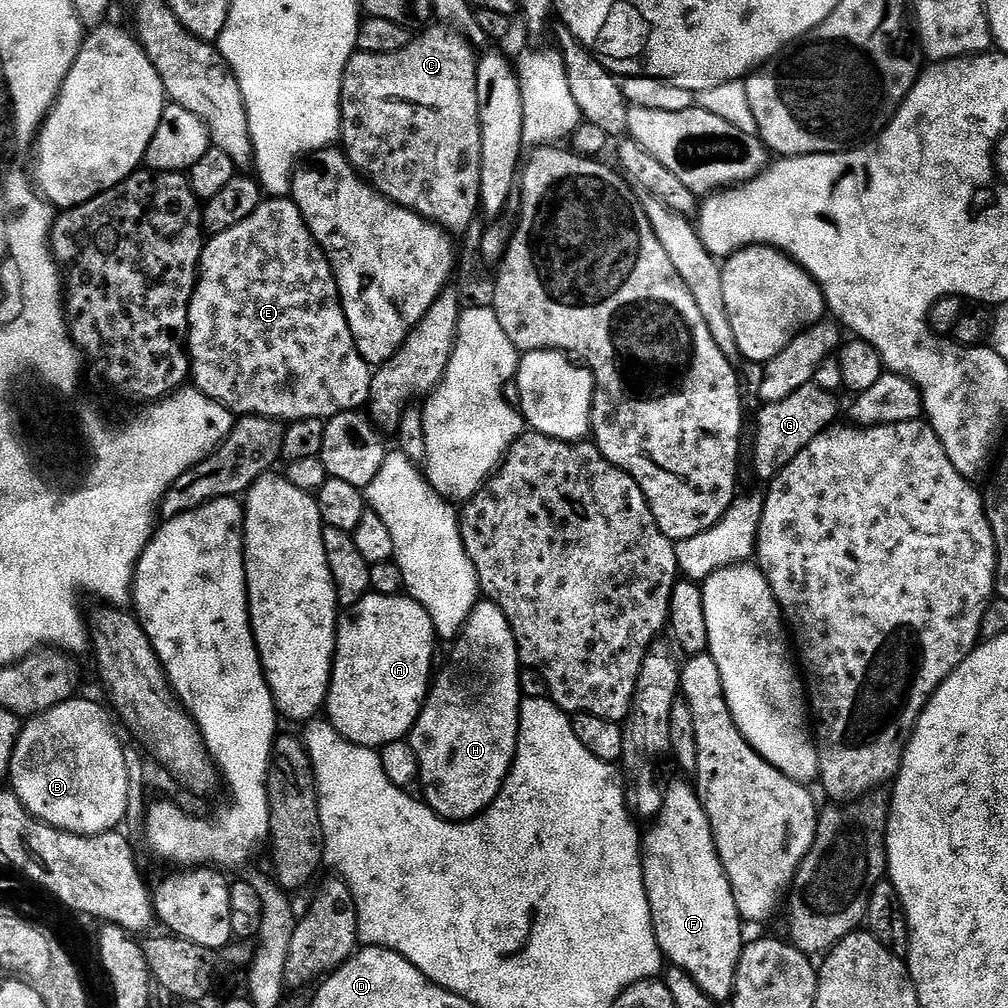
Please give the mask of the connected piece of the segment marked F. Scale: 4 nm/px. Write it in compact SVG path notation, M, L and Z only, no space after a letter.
M688 784L667 785L662 810L654 817L656 825L642 840L652 925L669 965L686 970L712 1001L731 1001L736 991L738 962L746 947L745 925L720 861L704 804L693 785Z

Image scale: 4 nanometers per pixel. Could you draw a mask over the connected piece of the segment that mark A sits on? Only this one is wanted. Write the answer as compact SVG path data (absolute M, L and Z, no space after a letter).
M407 594L396 596L364 595L348 616L336 625L336 656L332 659L332 681L328 687L327 719L345 740L363 748L377 750L390 742L405 739L411 733L424 699L433 683L432 659L436 656L438 637L430 614Z

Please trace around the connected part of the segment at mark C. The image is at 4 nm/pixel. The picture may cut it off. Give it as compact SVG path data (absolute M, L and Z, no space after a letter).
M428 26L397 52L357 51L346 66L342 82L342 148L348 160L387 200L401 204L419 216L427 216L433 224L439 224L452 234L466 231L476 211L479 213L482 208L482 134L477 63L477 49L455 28Z

